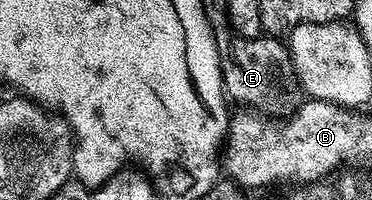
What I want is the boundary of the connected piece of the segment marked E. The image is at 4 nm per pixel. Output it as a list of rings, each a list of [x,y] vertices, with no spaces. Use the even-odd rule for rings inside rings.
[[[222,32],[222,46],[218,49],[218,61],[222,64],[222,87],[229,99],[257,110],[262,114],[270,114],[274,107],[282,108],[286,104],[286,91],[289,80],[292,80],[290,50],[281,39],[270,34],[263,34],[243,40],[234,38],[231,43],[226,40],[226,32]]]

